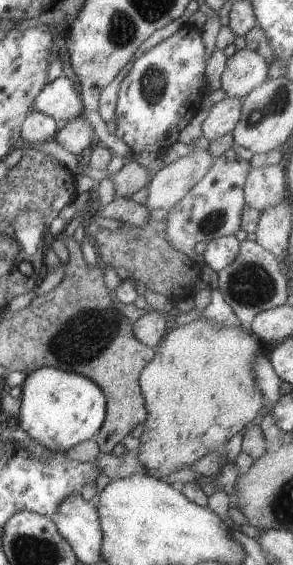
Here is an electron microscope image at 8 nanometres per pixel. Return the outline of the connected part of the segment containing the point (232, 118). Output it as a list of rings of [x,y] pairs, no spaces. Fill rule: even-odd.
[[[223,97],[207,110],[207,116],[201,123],[202,136],[212,142],[217,137],[231,132],[241,113],[241,99],[237,97]]]

